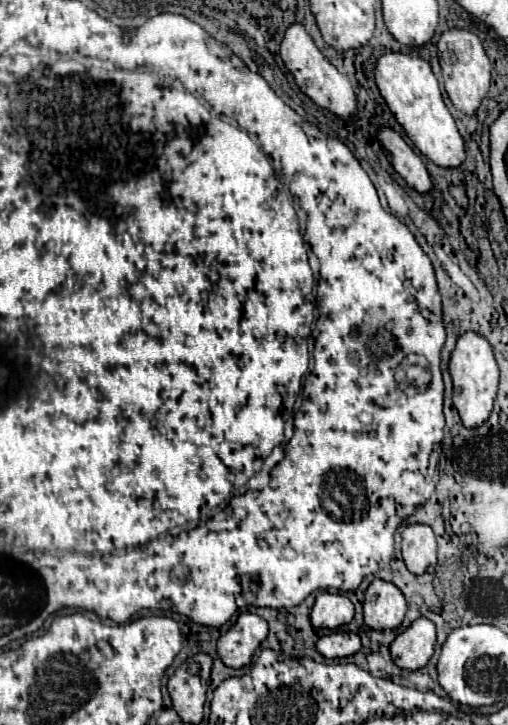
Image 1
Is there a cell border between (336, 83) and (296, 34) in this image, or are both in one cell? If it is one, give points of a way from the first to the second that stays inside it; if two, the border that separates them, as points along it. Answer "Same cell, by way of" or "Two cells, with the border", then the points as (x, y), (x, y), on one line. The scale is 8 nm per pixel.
Same cell, by way of (317, 57)

